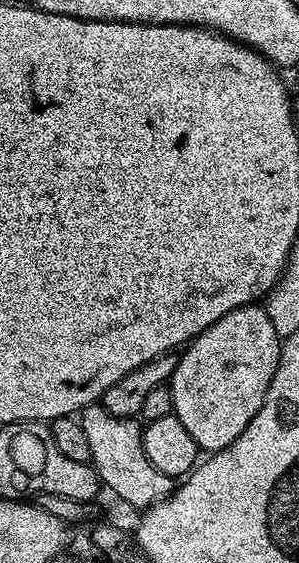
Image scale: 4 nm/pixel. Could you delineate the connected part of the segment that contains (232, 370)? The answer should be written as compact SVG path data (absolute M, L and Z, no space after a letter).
M249 305L218 317L179 352L170 380L172 414L182 421L201 452L226 449L254 421L254 413L262 409L266 389L274 381L281 342L263 306Z

